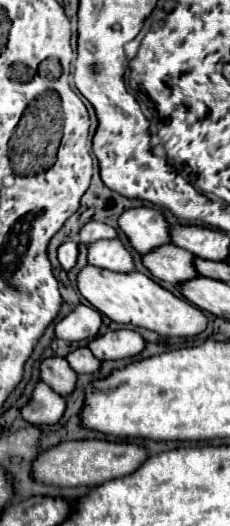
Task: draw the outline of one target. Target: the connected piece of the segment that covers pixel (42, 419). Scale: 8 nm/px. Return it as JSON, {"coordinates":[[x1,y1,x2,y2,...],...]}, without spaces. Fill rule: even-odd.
{"coordinates":[[43,381,33,389,29,403,21,409,21,417,31,425,55,425,65,411,65,399,51,391]]}

